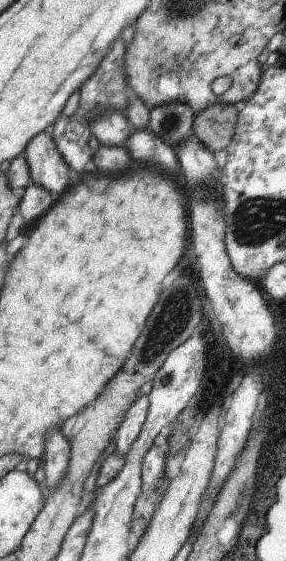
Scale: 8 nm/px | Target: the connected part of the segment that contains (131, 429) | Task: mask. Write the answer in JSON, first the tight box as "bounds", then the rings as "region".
{"bounds":[114,395,149,457],"region":[[[144,395],[136,399],[130,410],[126,412],[126,416],[118,427],[114,437],[114,442],[116,443],[115,452],[118,452],[120,456],[125,457],[130,452],[130,446],[134,444],[134,440],[142,432],[148,409],[149,398]]]}

